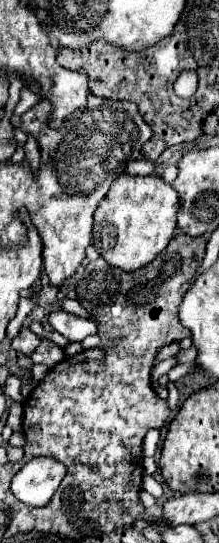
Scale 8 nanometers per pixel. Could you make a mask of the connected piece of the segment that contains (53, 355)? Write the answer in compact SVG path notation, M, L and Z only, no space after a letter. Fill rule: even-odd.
M43 339L41 345L35 349L35 353L29 359L31 359L31 363L43 363L47 367L55 367L59 361L65 359L65 353L53 341Z

